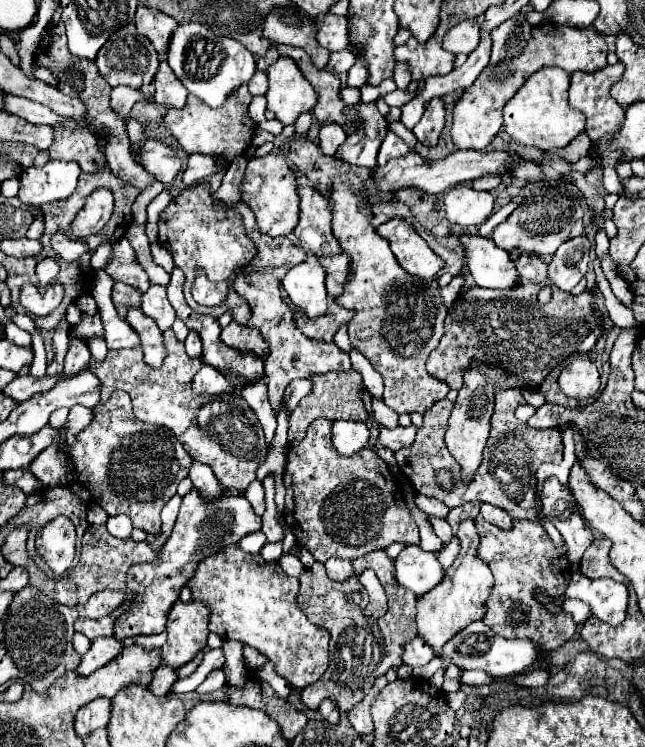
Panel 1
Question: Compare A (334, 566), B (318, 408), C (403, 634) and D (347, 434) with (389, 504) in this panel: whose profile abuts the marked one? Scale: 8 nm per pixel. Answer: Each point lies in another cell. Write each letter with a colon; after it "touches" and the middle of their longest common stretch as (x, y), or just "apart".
A: touches (339, 558)
B: touches (308, 426)
C: touches (368, 553)
D: touches (336, 451)

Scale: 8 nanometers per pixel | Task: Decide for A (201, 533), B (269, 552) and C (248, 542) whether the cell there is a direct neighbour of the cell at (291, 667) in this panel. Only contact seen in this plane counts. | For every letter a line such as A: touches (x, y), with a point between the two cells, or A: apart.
A: touches (207, 557)
B: touches (265, 559)
C: touches (246, 551)

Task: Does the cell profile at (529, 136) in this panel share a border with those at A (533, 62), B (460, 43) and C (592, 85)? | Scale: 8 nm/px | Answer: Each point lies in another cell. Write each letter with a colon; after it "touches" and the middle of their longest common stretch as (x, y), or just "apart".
A: touches (524, 83)
B: apart
C: touches (571, 106)

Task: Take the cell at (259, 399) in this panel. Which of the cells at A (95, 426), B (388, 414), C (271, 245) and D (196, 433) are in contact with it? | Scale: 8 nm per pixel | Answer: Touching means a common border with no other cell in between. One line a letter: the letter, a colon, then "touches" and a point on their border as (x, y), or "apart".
A: apart
B: apart
C: touches (268, 396)
D: touches (256, 417)

